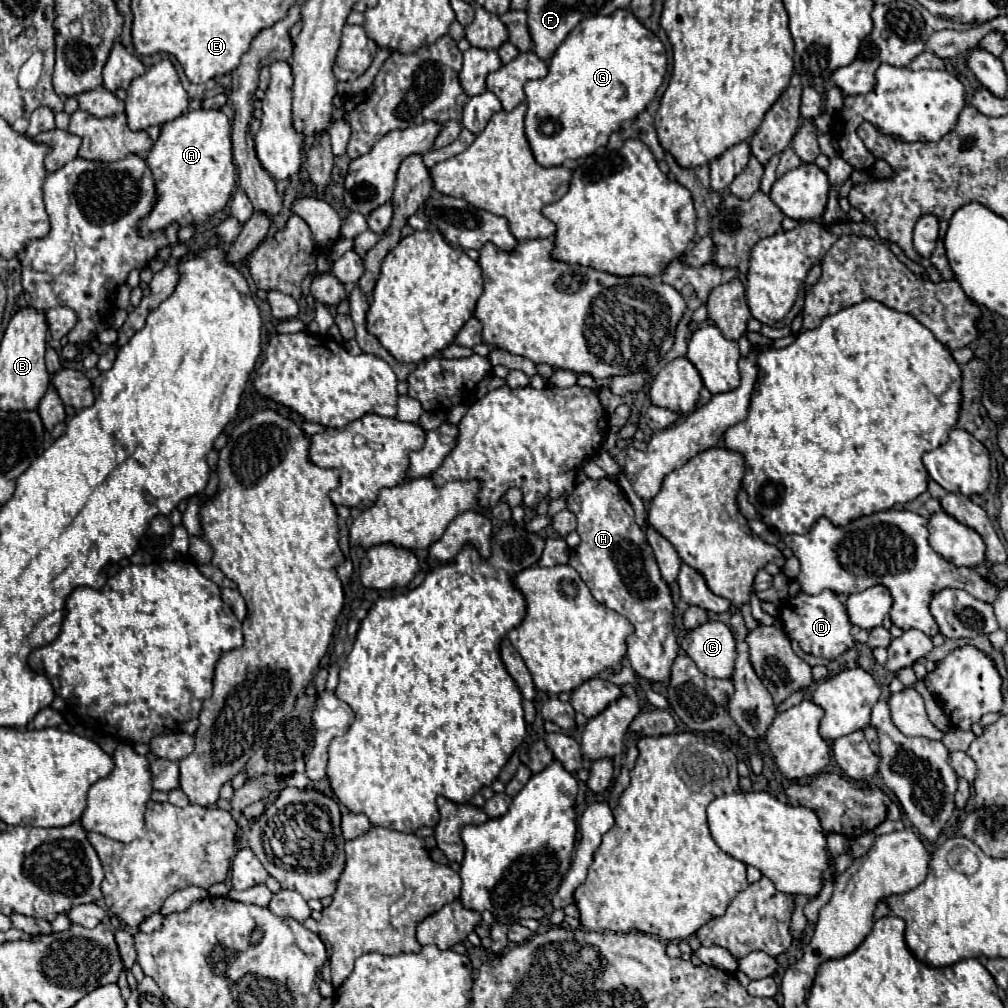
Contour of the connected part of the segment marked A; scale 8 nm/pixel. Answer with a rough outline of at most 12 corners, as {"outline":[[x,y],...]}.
{"outline":[[188,111],[146,163],[142,235],[202,225],[234,187],[230,119]]}

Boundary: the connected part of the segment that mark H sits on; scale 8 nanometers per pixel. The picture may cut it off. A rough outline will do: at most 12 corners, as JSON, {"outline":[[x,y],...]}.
{"outline":[[612,479],[568,495],[570,565],[628,617],[632,669],[666,681],[672,591]]}

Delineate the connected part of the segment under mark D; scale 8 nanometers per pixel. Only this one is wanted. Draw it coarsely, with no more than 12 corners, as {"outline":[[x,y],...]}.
{"outline":[[834,591],[798,593],[780,607],[802,651],[836,659],[854,647]]}

